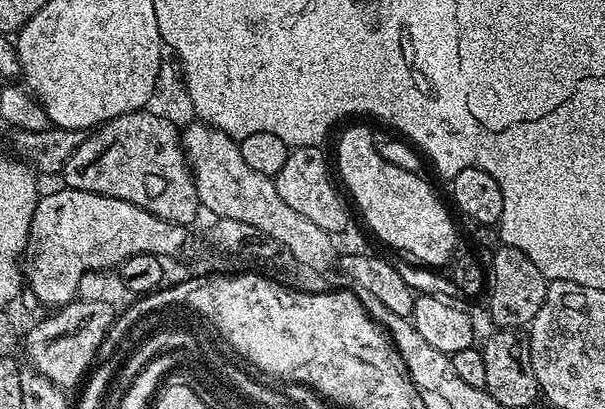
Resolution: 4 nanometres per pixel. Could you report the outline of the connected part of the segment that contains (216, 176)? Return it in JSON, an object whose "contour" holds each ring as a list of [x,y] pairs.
{"contour":[[[195,120],[183,129],[181,133],[182,146],[186,149],[187,160],[194,175],[194,184],[197,186],[199,205],[206,211],[212,212],[217,219],[245,222],[261,230],[264,234],[274,238],[281,249],[288,250],[289,254],[304,267],[318,273],[326,273],[337,259],[334,252],[333,235],[320,226],[314,225],[302,214],[296,213],[284,198],[280,198],[280,192],[271,177],[257,173],[248,166],[248,162],[241,157],[239,143],[230,135],[224,134],[217,127]]]}

